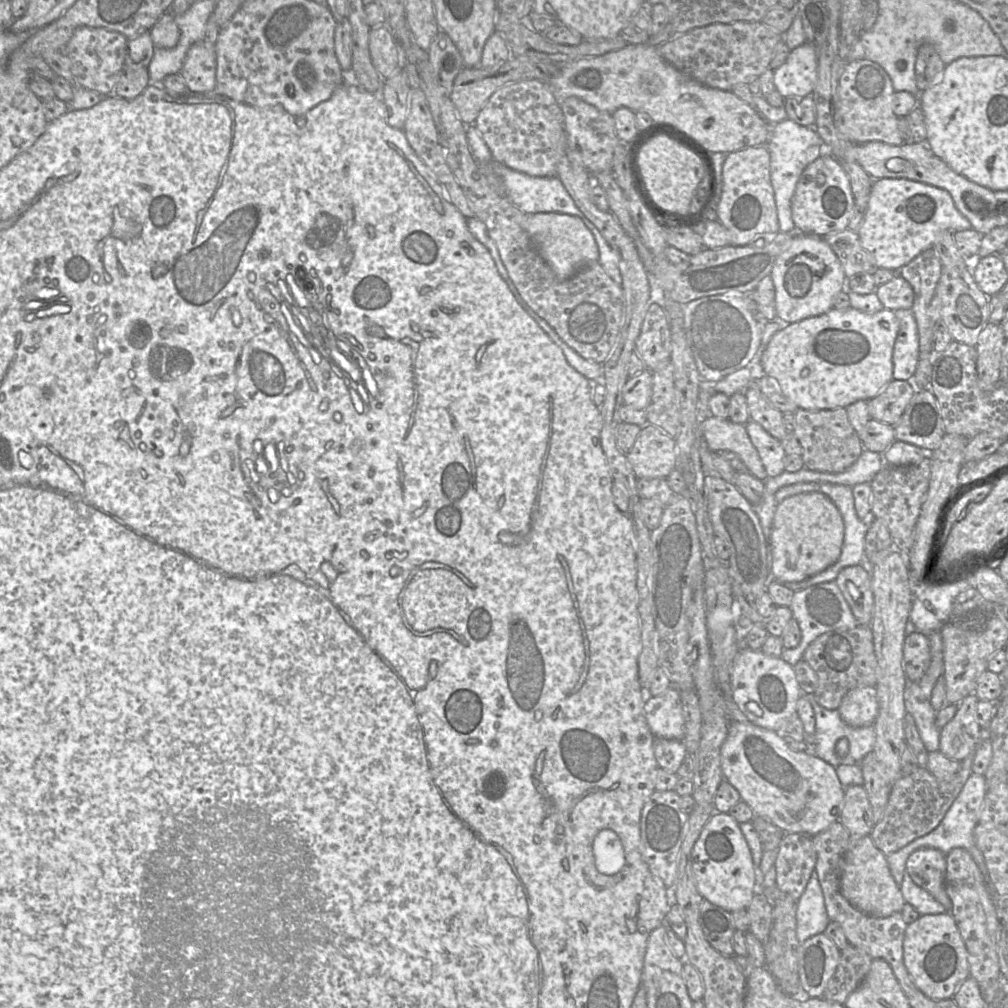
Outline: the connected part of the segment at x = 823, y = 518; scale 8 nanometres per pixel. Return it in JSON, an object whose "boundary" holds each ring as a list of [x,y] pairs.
{"boundary":[[[818,492],[777,503],[770,536],[770,575],[781,583],[801,582],[836,563],[844,540],[844,521],[836,505]]]}

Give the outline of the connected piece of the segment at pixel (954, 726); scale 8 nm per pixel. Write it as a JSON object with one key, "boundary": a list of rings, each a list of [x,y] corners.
{"boundary":[[[975,694],[966,696],[955,716],[940,729],[939,751],[947,758],[962,762],[981,741],[983,729],[976,721],[978,701]]]}

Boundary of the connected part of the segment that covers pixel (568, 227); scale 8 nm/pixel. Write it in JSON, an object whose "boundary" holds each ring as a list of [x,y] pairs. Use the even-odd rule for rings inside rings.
{"boundary":[[[527,213],[526,230],[542,258],[560,279],[568,279],[591,263],[598,262],[599,249],[591,231],[577,216],[561,213]]]}

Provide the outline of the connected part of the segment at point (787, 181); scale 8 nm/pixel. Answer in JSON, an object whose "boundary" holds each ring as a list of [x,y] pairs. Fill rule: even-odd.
{"boundary":[[[786,119],[771,126],[771,137],[766,144],[770,154],[771,184],[774,190],[779,230],[795,233],[797,228],[792,218],[792,199],[805,168],[825,154],[825,143],[813,127],[804,127]]]}

